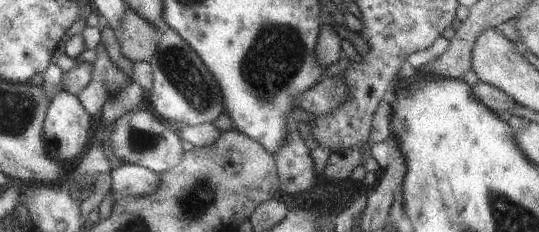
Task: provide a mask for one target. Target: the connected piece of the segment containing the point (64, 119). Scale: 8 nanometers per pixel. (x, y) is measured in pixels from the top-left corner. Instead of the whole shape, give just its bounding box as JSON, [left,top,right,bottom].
[42,91,91,161]

